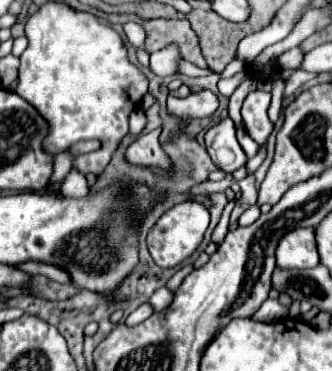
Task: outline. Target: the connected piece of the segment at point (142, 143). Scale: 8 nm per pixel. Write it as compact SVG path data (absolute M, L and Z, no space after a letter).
M152 131L146 135L140 135L128 149L126 149L126 161L134 165L154 165L162 167L166 171L172 169L172 159L166 155L166 151L158 143L160 131Z

